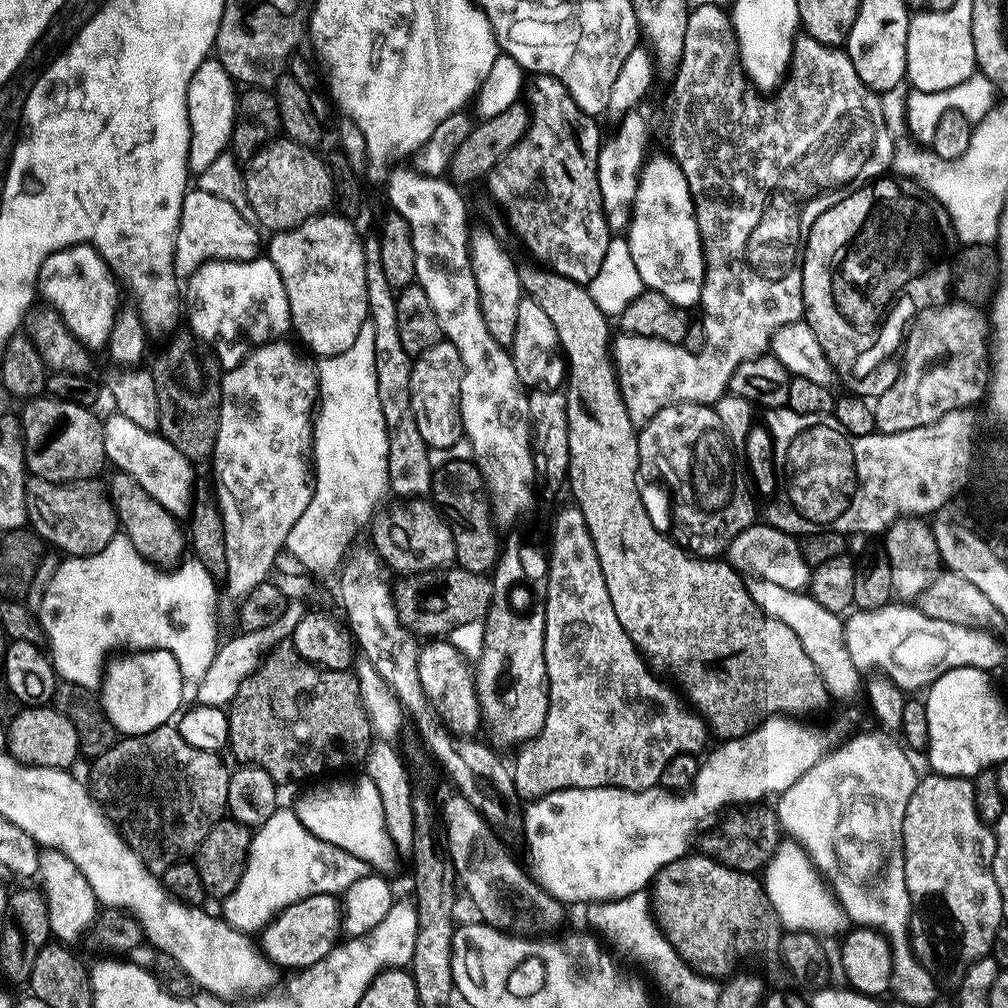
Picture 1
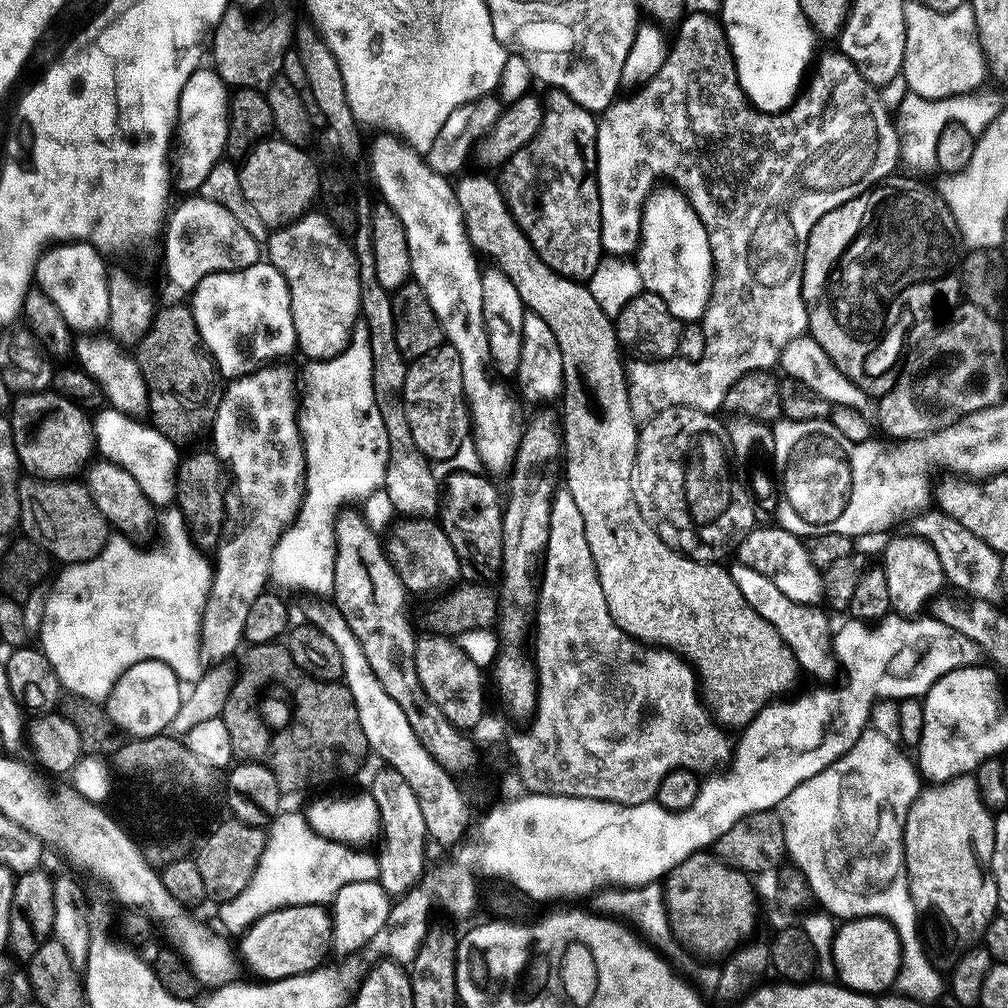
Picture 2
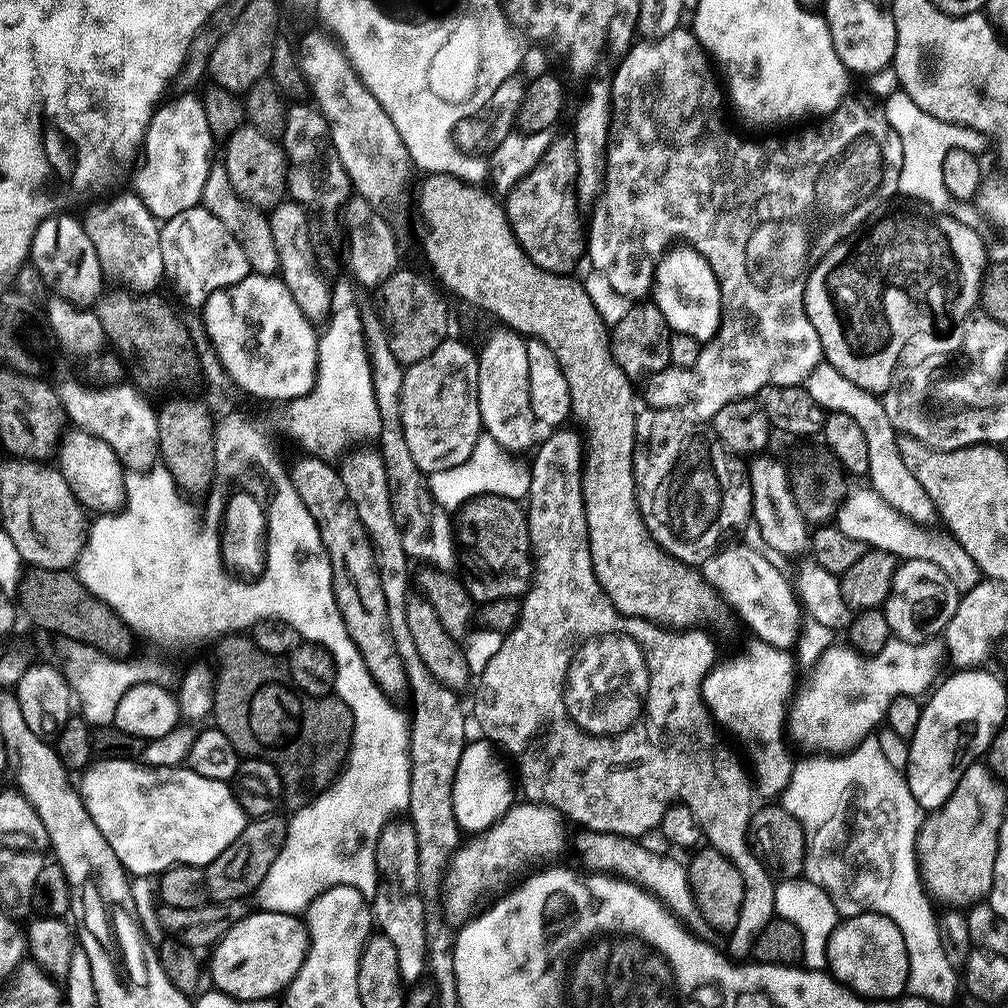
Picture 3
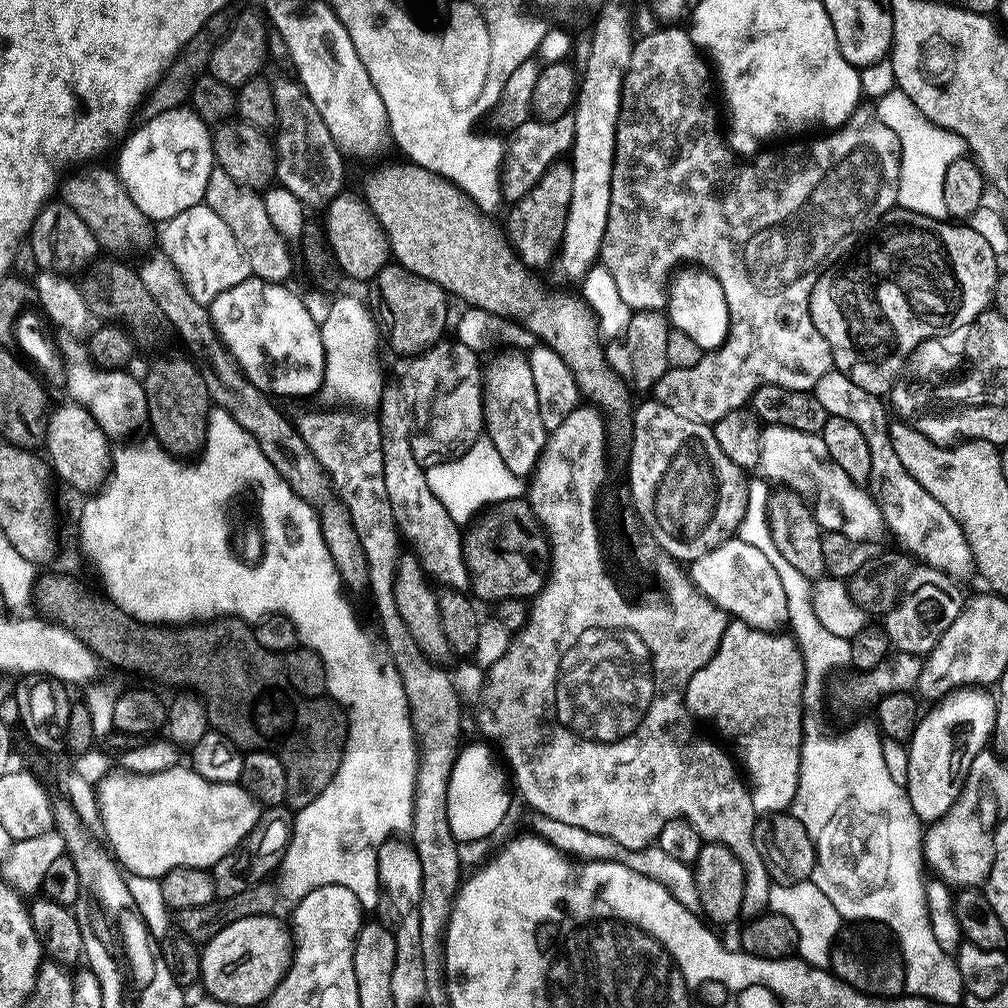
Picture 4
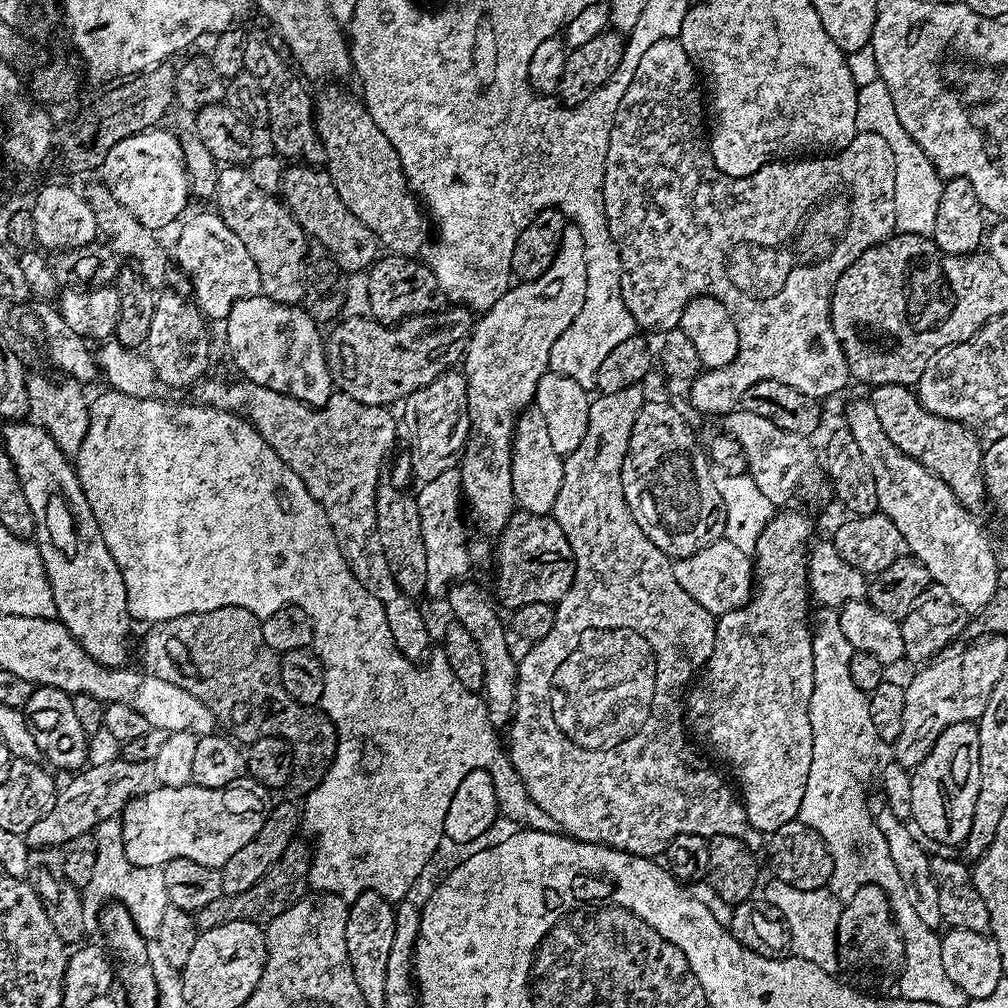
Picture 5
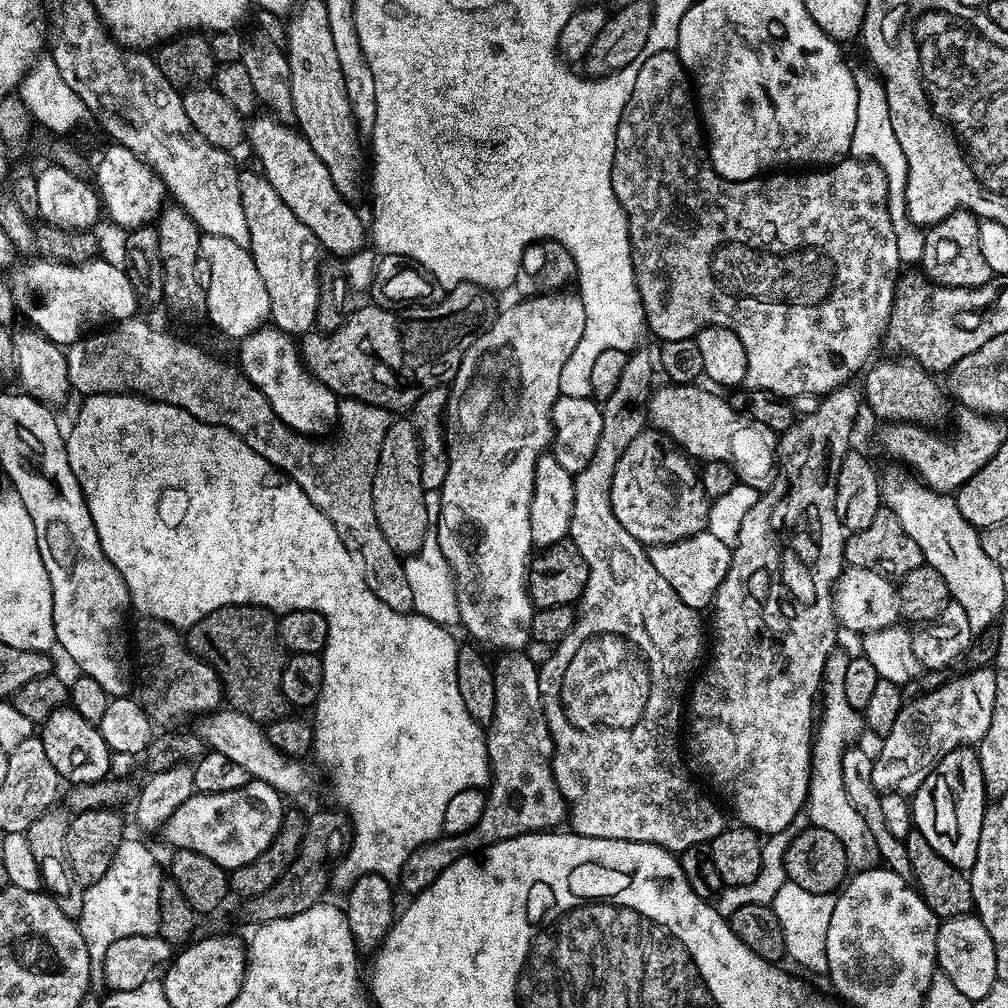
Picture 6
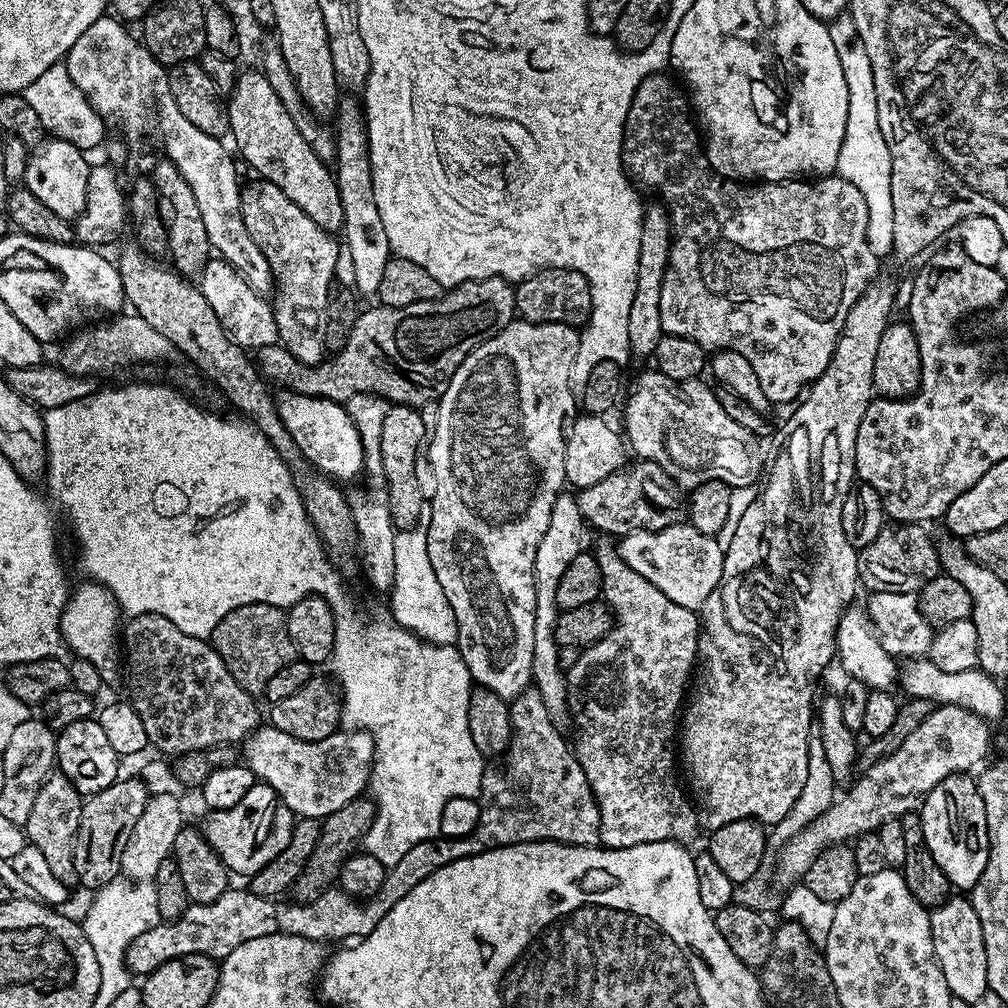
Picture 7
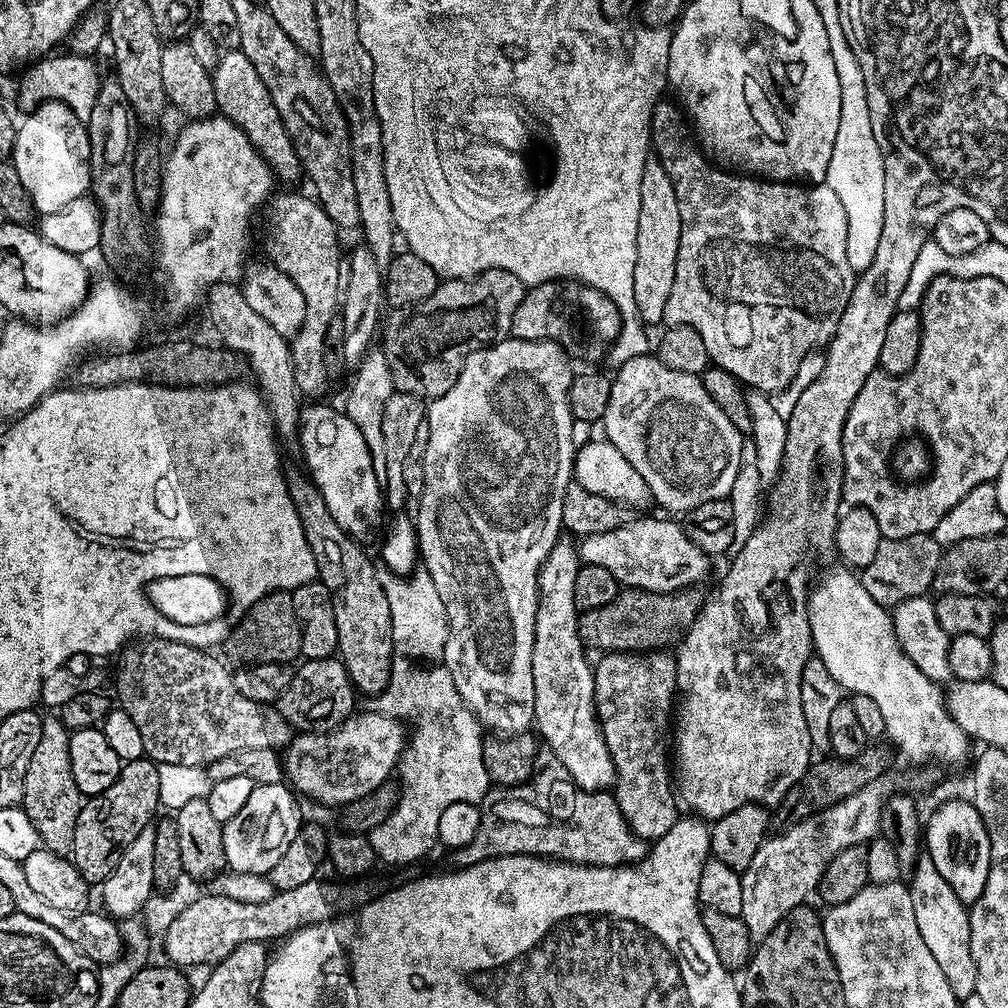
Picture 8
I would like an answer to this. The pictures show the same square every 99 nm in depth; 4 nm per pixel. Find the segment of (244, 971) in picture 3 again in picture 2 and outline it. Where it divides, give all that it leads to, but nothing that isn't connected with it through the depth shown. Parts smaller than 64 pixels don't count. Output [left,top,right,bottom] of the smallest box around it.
[238,904,332,981]

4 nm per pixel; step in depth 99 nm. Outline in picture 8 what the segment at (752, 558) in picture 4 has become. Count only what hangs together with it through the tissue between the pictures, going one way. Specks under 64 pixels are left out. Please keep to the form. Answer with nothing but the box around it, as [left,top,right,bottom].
[578,519,710,592]

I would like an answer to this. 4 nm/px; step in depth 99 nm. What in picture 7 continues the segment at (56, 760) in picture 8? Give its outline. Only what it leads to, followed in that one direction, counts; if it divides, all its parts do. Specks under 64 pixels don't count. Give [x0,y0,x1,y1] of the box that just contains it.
[22,770,84,886]

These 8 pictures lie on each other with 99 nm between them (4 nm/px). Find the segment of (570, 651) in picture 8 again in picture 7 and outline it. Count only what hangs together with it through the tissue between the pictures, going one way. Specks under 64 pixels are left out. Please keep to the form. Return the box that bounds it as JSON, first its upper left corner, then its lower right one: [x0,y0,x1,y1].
[532,494,586,722]

